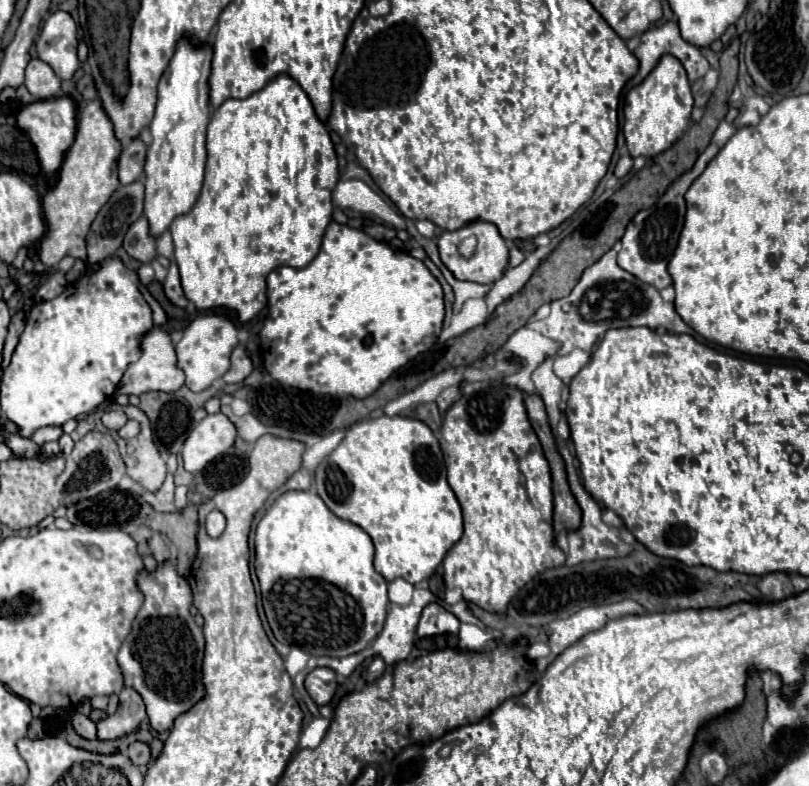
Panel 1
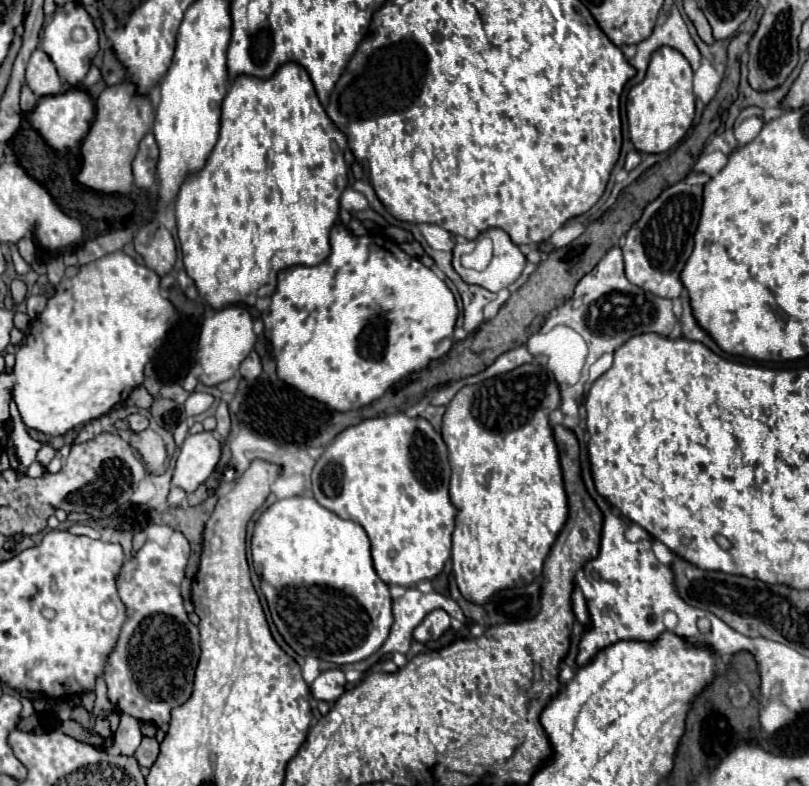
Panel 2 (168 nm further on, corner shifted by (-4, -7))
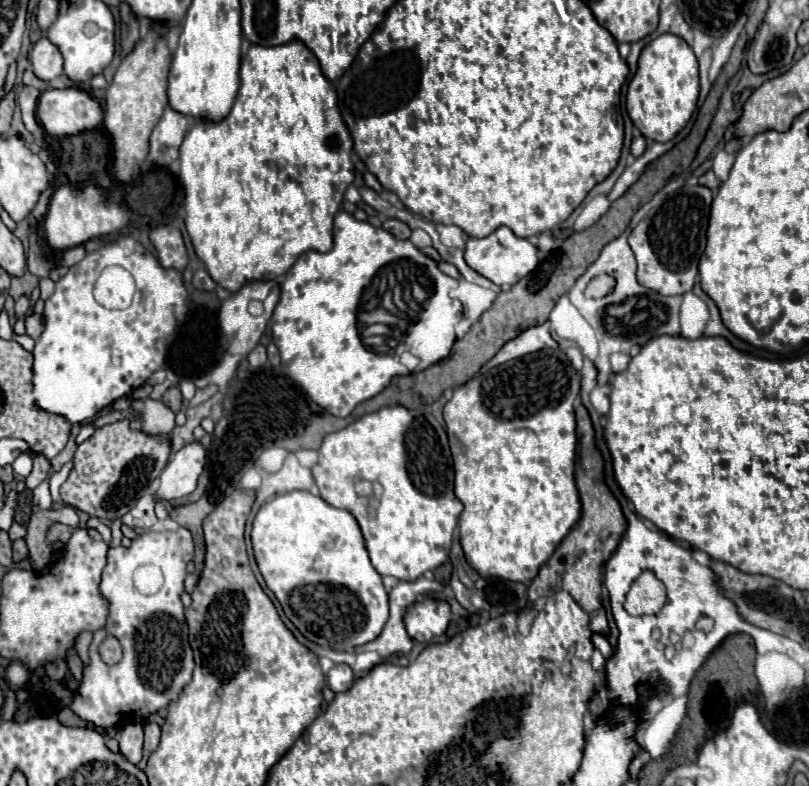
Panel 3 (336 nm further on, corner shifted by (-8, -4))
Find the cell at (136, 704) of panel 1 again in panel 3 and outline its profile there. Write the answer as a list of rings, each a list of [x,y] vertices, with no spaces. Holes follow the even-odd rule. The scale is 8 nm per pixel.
[[[138,722],[126,724],[124,730],[120,732],[120,752],[132,764],[138,764],[142,758],[142,738],[144,738],[144,732],[142,732],[142,724]]]

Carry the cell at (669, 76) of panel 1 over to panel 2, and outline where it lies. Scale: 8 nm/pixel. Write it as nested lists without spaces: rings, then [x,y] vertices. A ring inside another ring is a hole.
[[[660,47],[654,51],[646,77],[630,89],[626,99],[630,139],[638,151],[664,153],[674,147],[690,129],[694,121],[694,93],[692,93],[692,67],[680,51]]]

